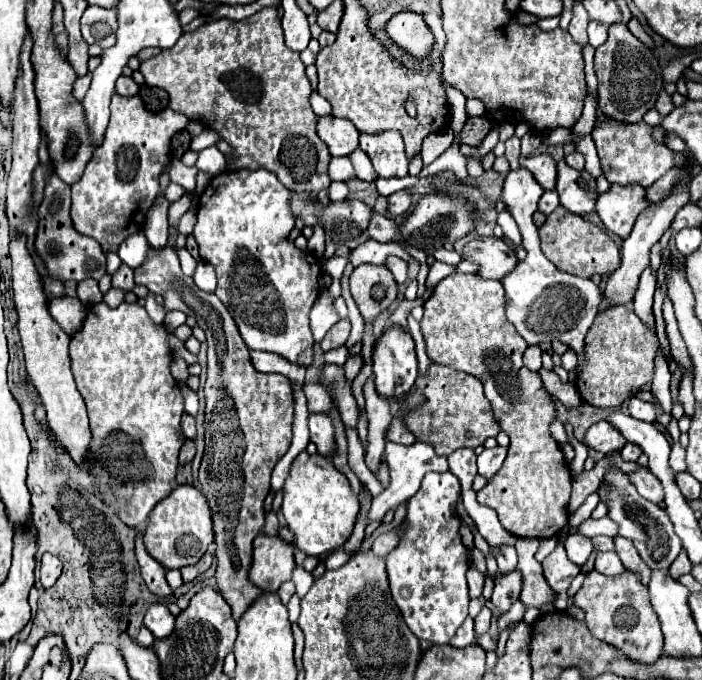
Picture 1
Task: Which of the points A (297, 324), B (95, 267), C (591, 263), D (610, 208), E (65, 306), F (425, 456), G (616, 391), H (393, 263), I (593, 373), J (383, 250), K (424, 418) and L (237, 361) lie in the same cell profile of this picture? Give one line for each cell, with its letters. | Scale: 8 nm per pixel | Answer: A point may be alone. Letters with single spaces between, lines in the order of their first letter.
A
B
C
D
E
F
G I
H
J
K
L

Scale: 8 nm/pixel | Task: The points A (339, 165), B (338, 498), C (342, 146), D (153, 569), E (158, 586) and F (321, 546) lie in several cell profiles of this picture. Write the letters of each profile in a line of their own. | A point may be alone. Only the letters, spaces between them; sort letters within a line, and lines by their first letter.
A
B F
C
D E

